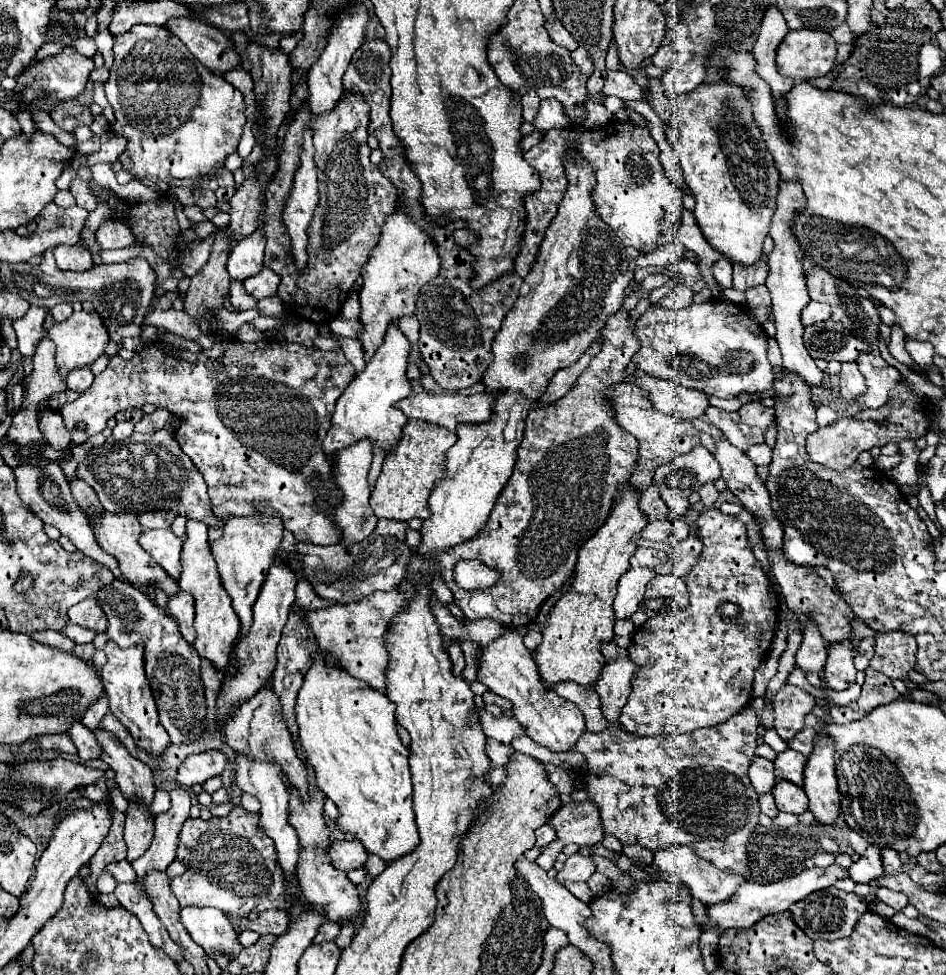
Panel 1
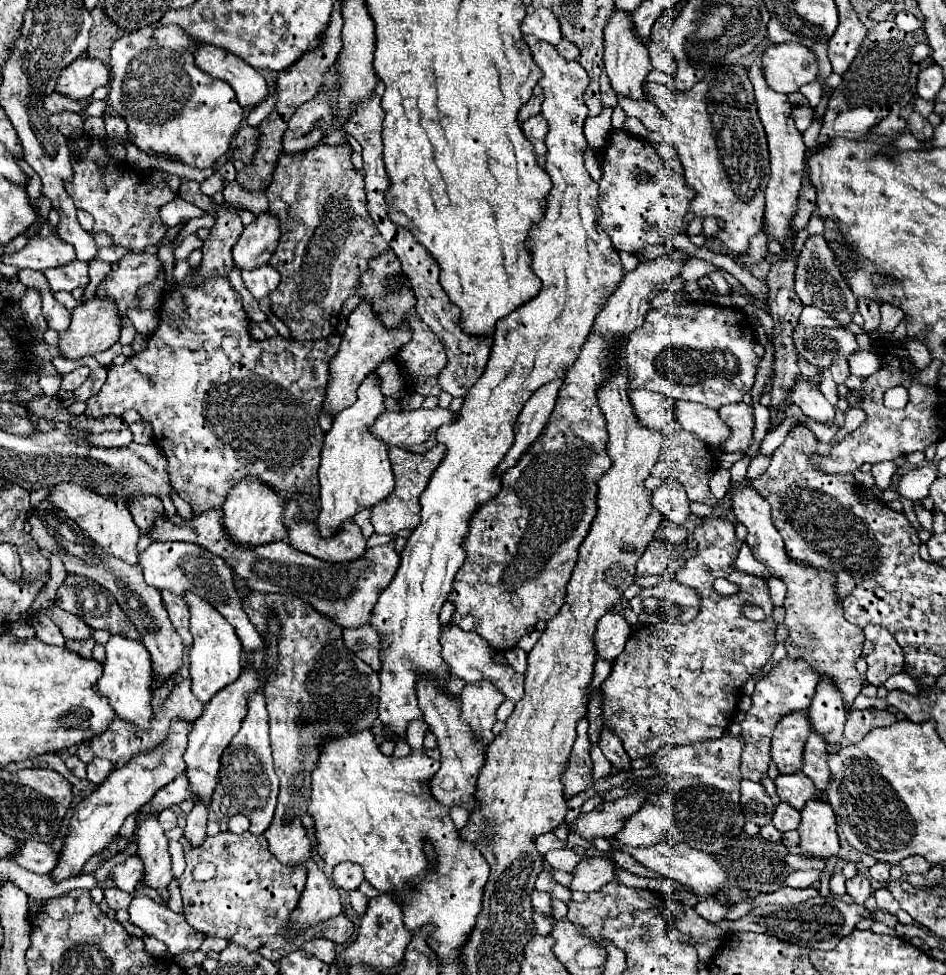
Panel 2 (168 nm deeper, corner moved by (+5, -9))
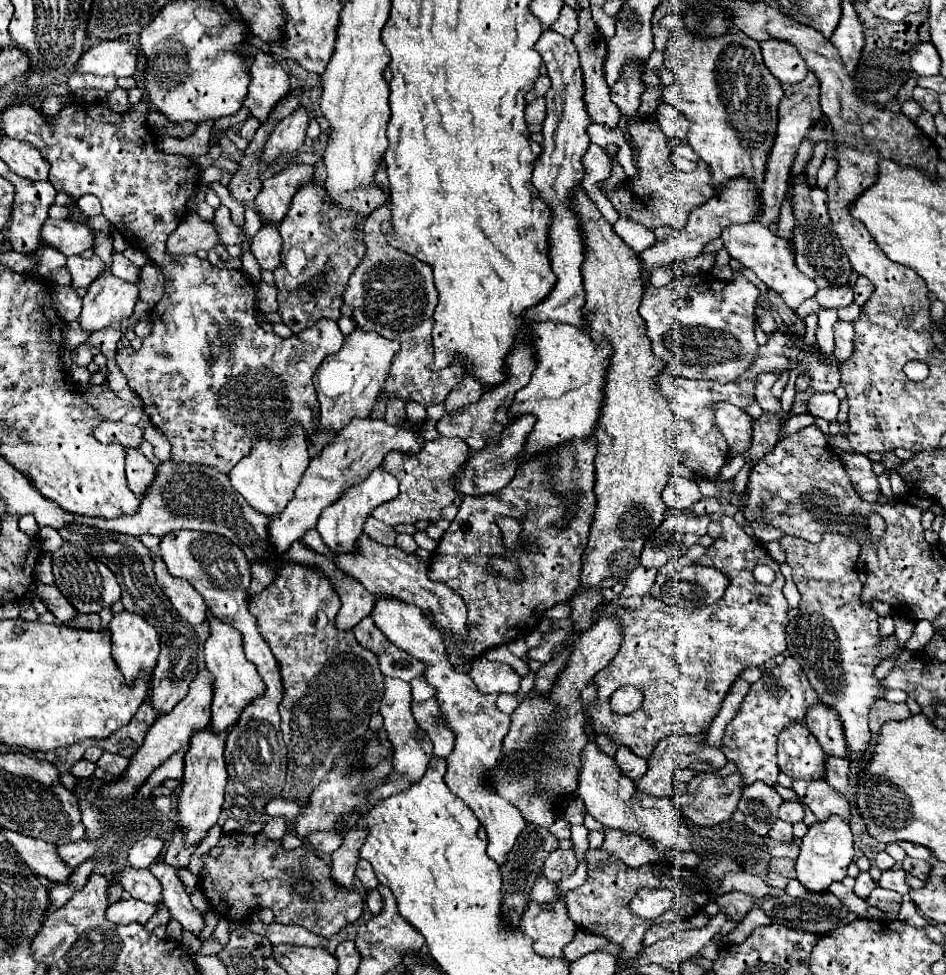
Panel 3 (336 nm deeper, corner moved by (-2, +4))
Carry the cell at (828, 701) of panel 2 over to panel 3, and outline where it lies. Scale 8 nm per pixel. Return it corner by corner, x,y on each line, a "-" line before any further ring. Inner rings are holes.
818,703
812,709
808,709
804,723
810,729
810,733
816,737
816,741
820,743
820,747
826,755
846,757
846,741
844,741
844,733
842,733
842,721
836,715
836,711

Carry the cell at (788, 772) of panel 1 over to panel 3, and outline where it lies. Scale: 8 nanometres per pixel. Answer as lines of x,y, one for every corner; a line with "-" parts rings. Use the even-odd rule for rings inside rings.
794,781
794,793
812,809
818,821
826,821
832,815
850,821
850,803
848,799
834,791
826,781

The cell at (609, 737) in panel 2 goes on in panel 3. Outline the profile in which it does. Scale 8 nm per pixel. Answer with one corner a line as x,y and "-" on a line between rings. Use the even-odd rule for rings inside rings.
618,747
614,761
616,761
620,773
622,773
624,777
634,779
634,781
636,781
640,775
644,775
644,773
646,773
646,767
648,767
644,759
640,759
638,755
634,755
634,753
632,753
630,749
626,749
626,747

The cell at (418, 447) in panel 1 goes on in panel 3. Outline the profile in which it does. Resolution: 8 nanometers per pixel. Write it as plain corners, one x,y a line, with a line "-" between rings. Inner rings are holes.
438,437
434,441
424,441
422,449
416,453
416,455
404,455
404,453
398,453
398,451
392,451
384,457
384,463
382,463
382,469
392,473
398,483
400,483
400,495
388,503
382,503
380,507
376,507
372,511
372,517
388,523
388,525
400,525
400,523
418,523
418,521
428,521
428,523
434,523
434,521
440,521
440,509
442,507
448,507
448,505
454,504
458,494
452,485
450,485
450,479
454,475
454,469
458,469
470,455
470,447
460,439
460,437

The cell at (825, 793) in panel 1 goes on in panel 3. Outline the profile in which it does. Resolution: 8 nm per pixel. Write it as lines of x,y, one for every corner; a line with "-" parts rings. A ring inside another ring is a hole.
834,815
824,823
818,821
808,827
808,833
800,845
800,855
796,859
796,879
810,893
824,893
834,881
842,881
846,877
846,869
852,861
854,861
854,847
850,827
848,823
840,821
840,817

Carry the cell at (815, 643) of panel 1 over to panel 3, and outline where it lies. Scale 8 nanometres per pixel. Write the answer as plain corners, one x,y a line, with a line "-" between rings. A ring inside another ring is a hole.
786,657
784,663
774,667
770,673
764,671
762,677
750,685
750,691
740,703
736,717
726,725
720,745
726,759
738,767
744,785
750,785
754,781
764,781
774,787
778,785
778,765
776,765
778,735
790,723
802,721
806,709
816,703
818,703
816,691
810,687
798,661
792,657

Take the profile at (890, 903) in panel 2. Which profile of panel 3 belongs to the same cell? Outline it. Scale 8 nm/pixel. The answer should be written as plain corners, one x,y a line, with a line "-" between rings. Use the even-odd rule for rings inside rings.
888,869
888,871
882,871
878,885
884,887
884,889
898,891
900,895
906,895
910,891
910,887
906,883
906,871
904,869

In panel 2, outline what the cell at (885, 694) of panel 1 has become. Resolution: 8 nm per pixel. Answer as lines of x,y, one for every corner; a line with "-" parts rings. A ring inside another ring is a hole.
867,708
867,710
849,710
847,712
847,722
843,730
843,738
847,744
859,742
869,730
877,726
889,726
897,722
897,718
887,712
887,710
877,710
877,708

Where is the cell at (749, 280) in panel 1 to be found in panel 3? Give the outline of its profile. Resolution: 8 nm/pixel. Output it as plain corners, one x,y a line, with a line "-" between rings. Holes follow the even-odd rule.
810,71
806,75
804,81
794,83
794,85
782,85
784,97
780,101
778,107
778,131
776,131
776,141
772,147
772,153
768,157
768,169
764,173
764,189
760,193
762,197
762,209
758,215
758,221
762,225
770,225
770,223
778,223
780,217
780,205
784,201
784,195
788,191
788,179
790,179
790,169
798,151
798,145
804,141
808,129
814,125
816,119
822,117
822,109
818,103
818,93
820,93
820,83
818,77
814,75
814,71

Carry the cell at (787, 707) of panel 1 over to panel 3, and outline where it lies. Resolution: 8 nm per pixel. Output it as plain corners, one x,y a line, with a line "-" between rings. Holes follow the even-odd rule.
792,723
778,737
778,767
790,779
824,779
826,755
804,723

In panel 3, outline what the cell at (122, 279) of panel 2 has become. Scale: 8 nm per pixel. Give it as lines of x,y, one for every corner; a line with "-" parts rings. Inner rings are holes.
188,213
178,229
168,237
168,255
178,257
186,253
196,253
200,249
208,251
220,245
214,221
202,221
198,215

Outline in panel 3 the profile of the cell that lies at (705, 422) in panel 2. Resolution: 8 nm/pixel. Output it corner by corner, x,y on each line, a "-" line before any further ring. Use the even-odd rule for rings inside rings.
728,403
716,405
716,425
720,427
730,451
744,453
752,443
752,419
738,407

